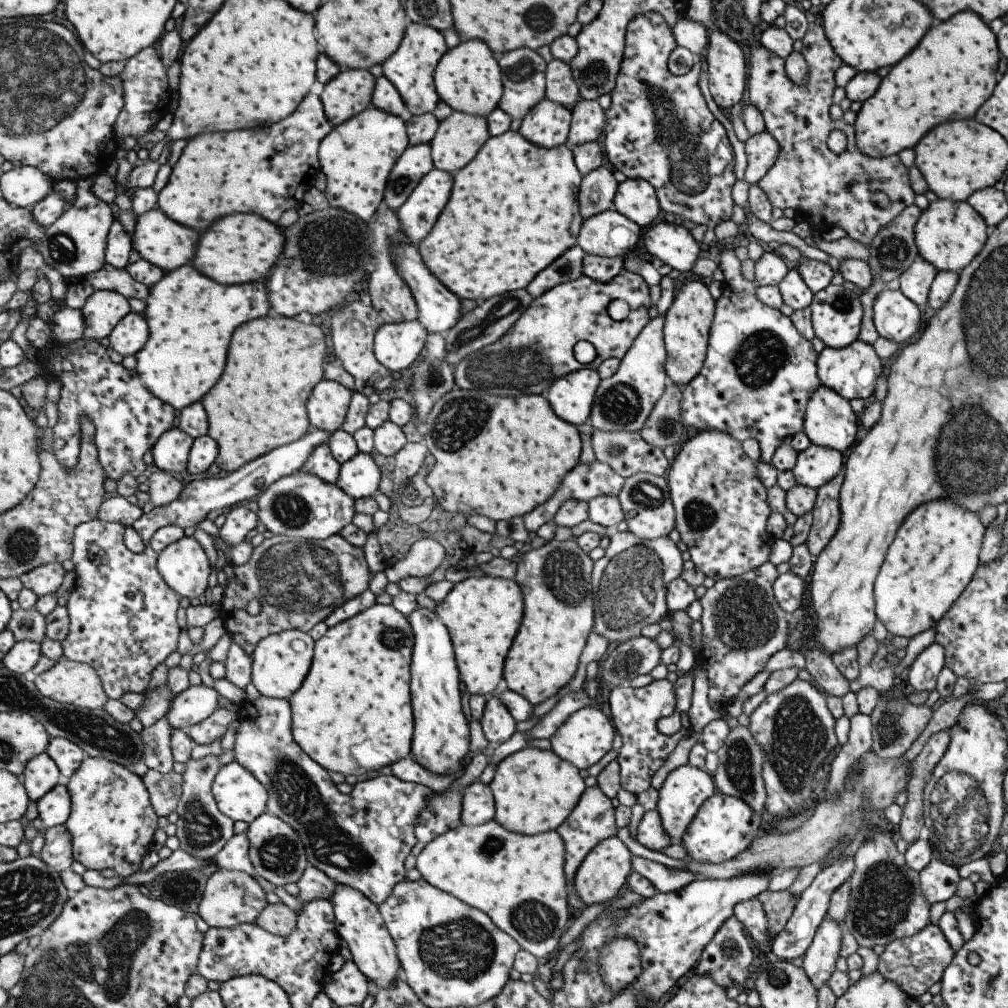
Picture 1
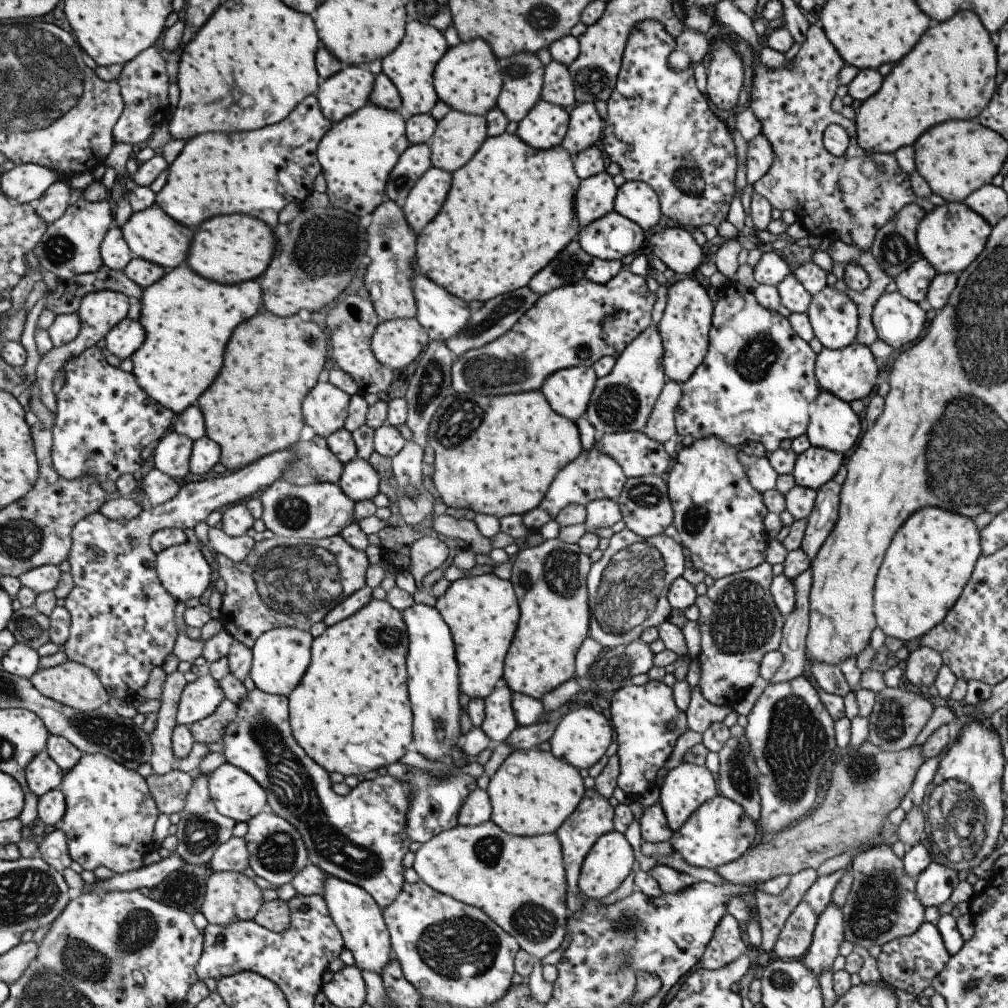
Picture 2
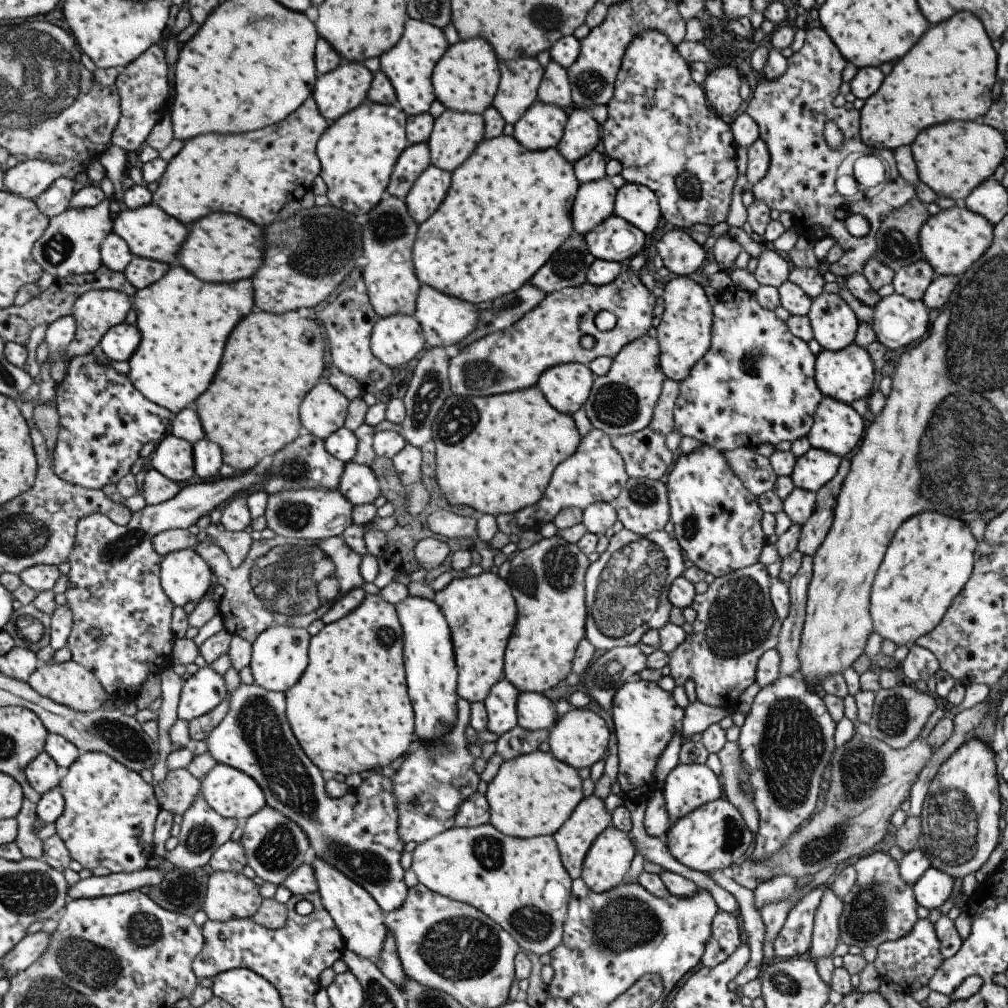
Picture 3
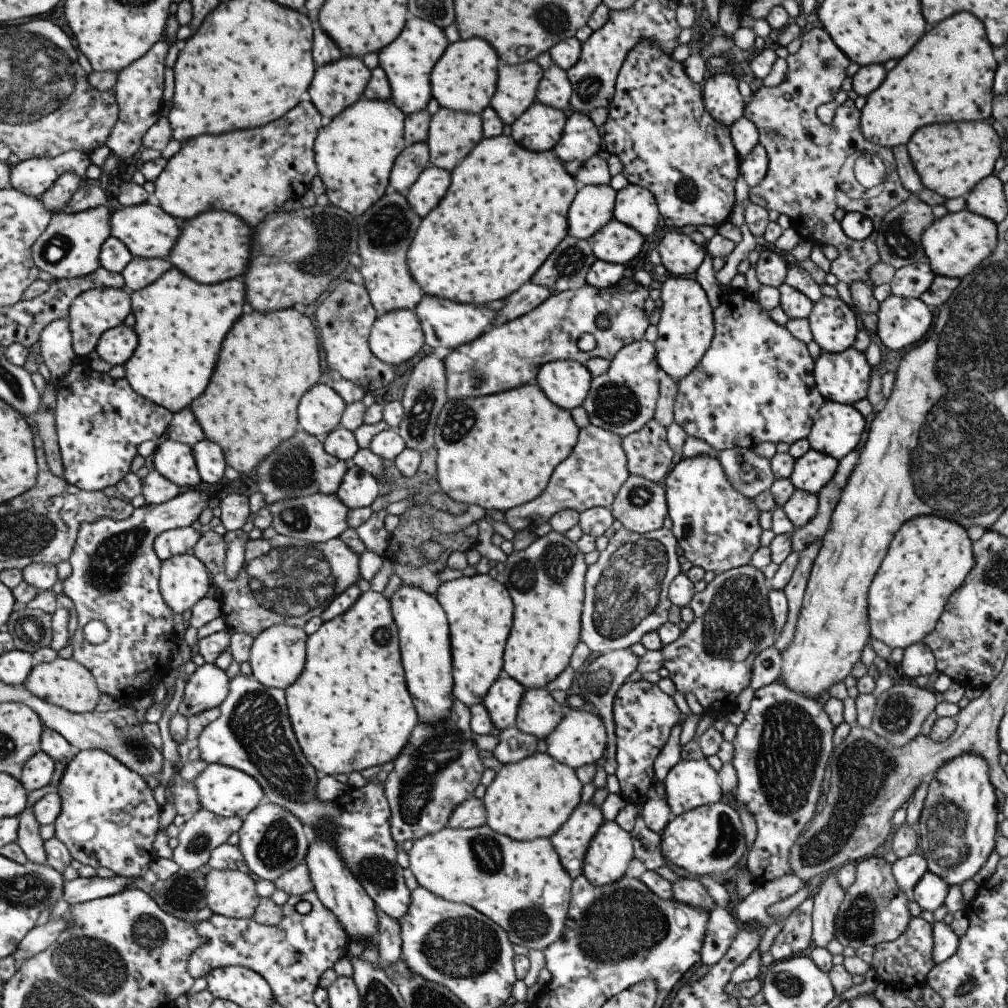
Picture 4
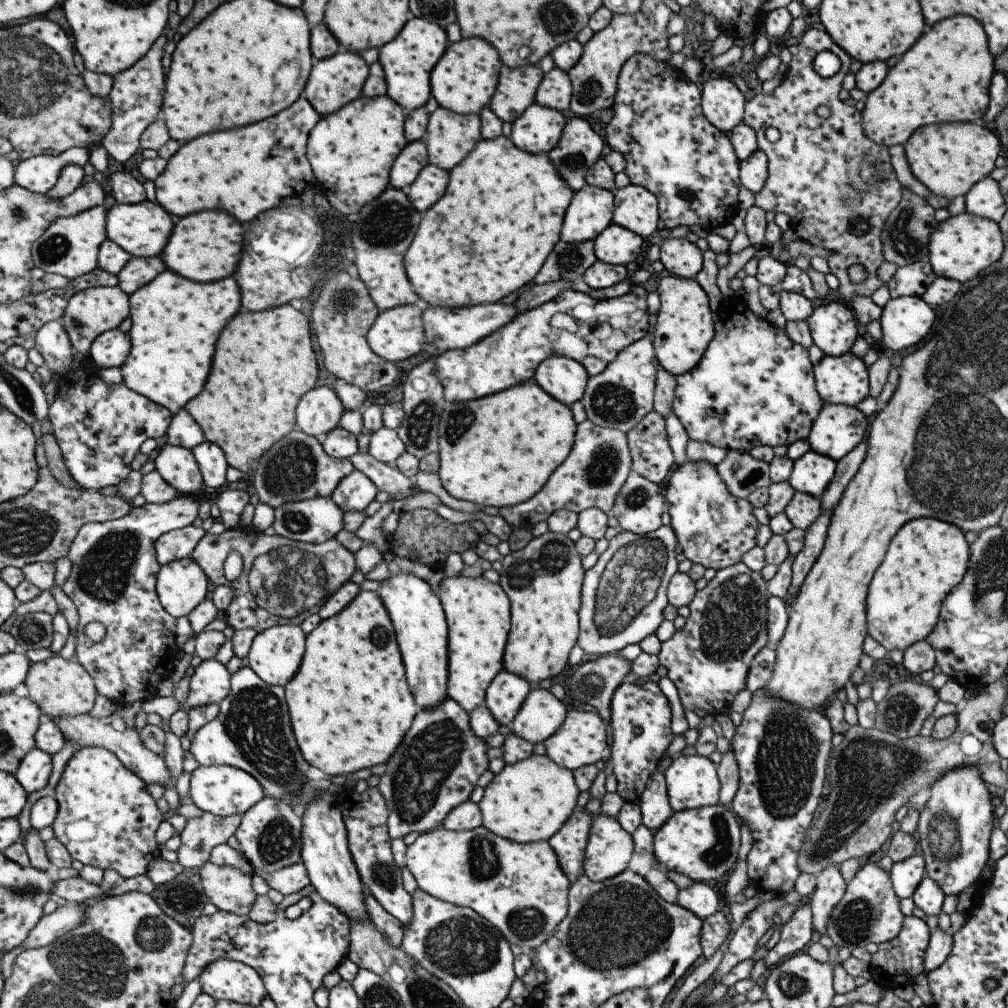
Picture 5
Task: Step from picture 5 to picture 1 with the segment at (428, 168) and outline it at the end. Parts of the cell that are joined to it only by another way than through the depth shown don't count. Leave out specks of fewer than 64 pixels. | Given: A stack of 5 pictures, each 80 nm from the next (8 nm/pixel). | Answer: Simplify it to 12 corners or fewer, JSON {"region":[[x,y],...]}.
{"region":[[431,169],[394,212],[407,242],[429,234],[452,189]]}

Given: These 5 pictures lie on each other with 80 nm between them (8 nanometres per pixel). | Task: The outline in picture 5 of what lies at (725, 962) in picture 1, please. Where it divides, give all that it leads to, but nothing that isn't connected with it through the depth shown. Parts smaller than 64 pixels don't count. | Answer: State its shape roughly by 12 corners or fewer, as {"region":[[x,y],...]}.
{"region":[[718,909],[702,920],[705,959],[727,940],[730,924]]}

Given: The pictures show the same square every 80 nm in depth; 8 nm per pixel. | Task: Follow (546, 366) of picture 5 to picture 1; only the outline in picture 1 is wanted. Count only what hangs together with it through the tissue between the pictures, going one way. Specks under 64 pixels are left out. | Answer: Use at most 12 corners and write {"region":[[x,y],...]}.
{"region":[[582,368],[544,395],[561,420],[587,423],[599,381]]}

